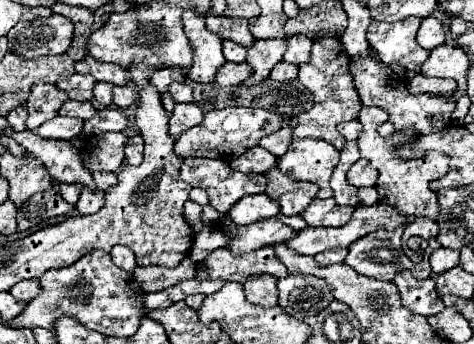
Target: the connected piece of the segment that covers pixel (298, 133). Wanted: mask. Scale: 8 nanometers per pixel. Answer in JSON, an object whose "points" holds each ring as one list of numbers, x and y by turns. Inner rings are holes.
{"points":[[324,37,324,39,316,39,314,47,312,47,312,57,306,65,300,67,300,75,298,81,310,89,310,93,314,95,314,105,310,111,306,111,304,115,296,115,292,117,294,125,292,127,292,139,322,139,332,143,338,151,344,147,344,139,338,133,336,125,342,121,350,121,356,119,360,109,362,109,362,101,358,97,358,91,352,83,352,75,348,71,348,55,346,51,342,51,342,43,336,37]]}

